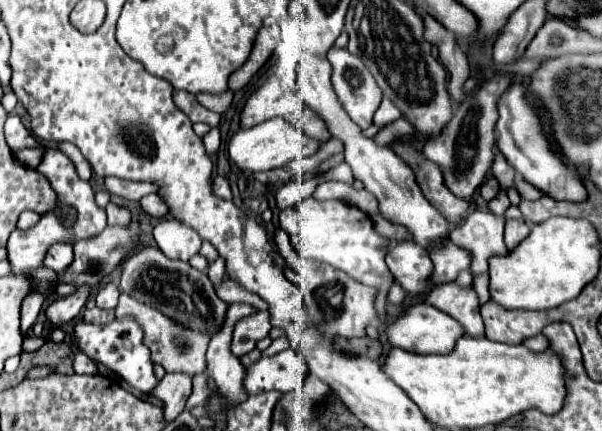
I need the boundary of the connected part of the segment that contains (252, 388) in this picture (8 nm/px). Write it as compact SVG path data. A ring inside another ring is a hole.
M283 351L273 357L261 357L257 363L247 367L245 389L249 395L277 389L281 393L301 385L301 371L305 365L293 351Z

